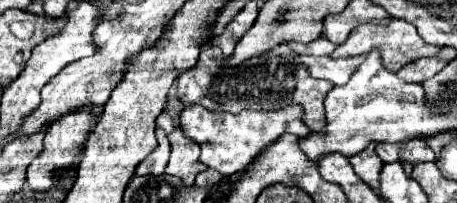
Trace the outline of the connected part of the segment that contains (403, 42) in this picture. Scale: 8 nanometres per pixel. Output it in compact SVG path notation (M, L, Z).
M391 20L385 26L381 26L381 24L361 24L361 26L357 26L349 34L347 42L343 42L343 44L339 44L335 48L331 58L339 58L339 56L341 58L349 58L349 56L359 56L359 54L369 54L371 48L377 48L381 52L381 62L391 72L397 72L399 68L403 68L409 62L415 62L417 58L435 56L441 50L439 46L431 46L425 40L421 40L421 36L417 34L417 28L413 28L413 24L409 24L405 20Z

